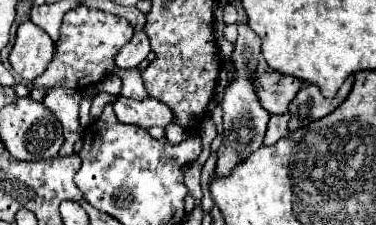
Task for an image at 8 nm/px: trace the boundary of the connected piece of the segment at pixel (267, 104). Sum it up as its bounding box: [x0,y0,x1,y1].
[252,71,302,113]

